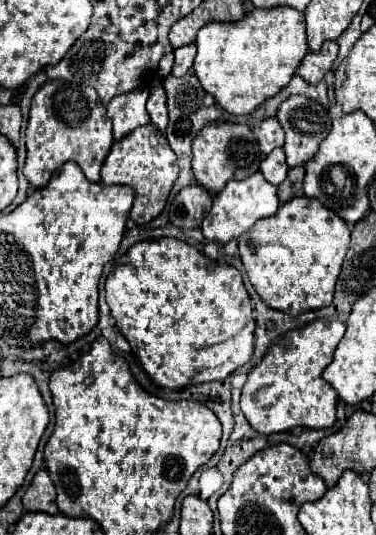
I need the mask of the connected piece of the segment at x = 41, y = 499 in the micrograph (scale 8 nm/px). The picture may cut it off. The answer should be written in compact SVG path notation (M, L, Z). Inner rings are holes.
M40 470L28 490L22 496L22 504L26 512L46 512L46 514L58 514L56 506L56 490L46 470Z

